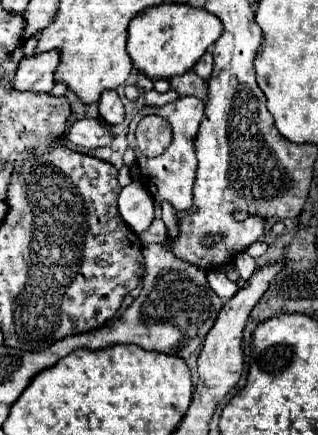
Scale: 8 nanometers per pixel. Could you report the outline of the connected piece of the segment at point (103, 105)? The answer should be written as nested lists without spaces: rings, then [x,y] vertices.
[[[103,92],[99,100],[99,114],[107,124],[121,124],[125,118],[125,108],[121,104],[121,98],[117,92]]]

